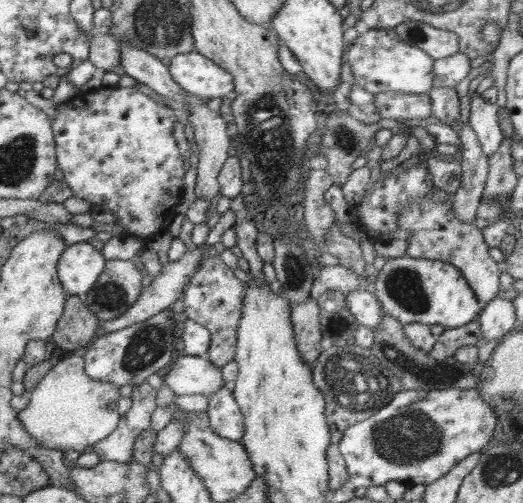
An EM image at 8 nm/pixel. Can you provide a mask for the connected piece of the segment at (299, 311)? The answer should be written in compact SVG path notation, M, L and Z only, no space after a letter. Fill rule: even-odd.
M311 296L305 303L291 307L291 325L295 329L296 347L300 357L309 365L324 351L319 343L322 339L320 314L321 308Z

